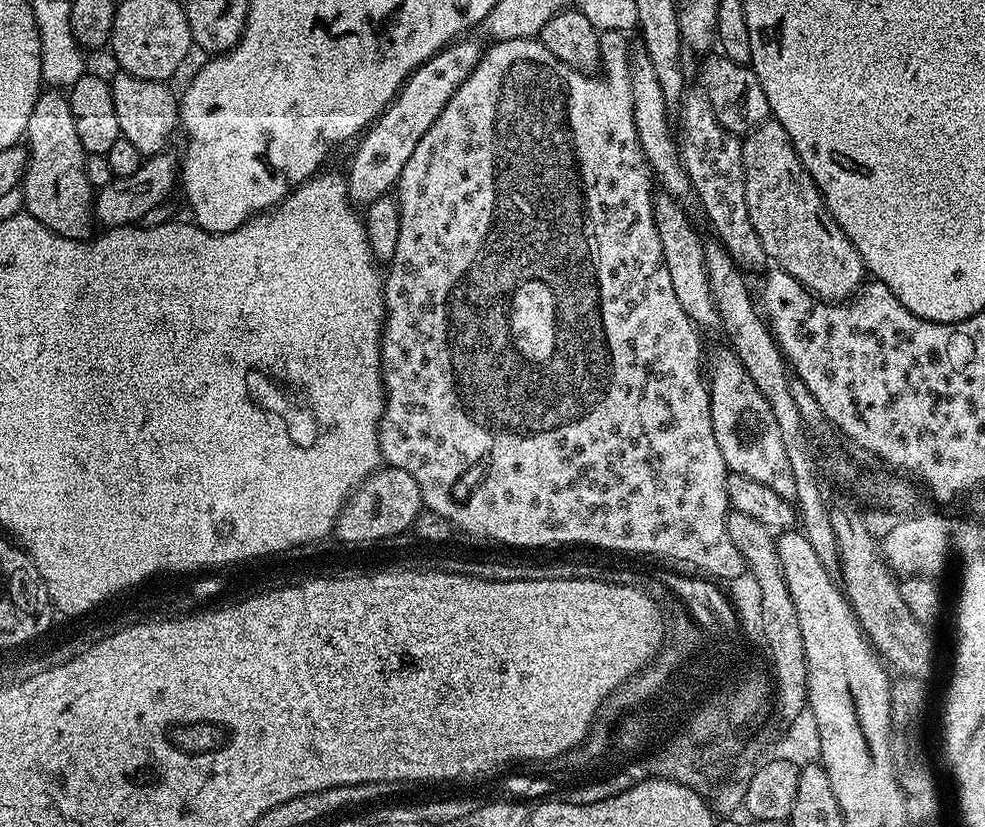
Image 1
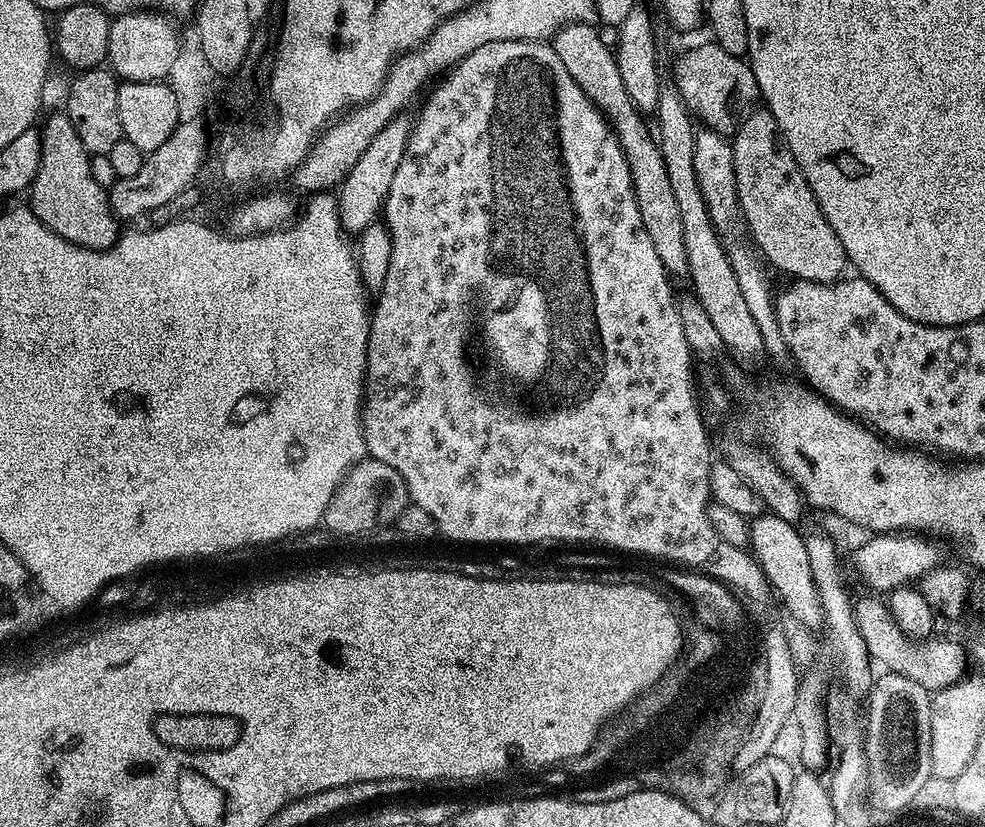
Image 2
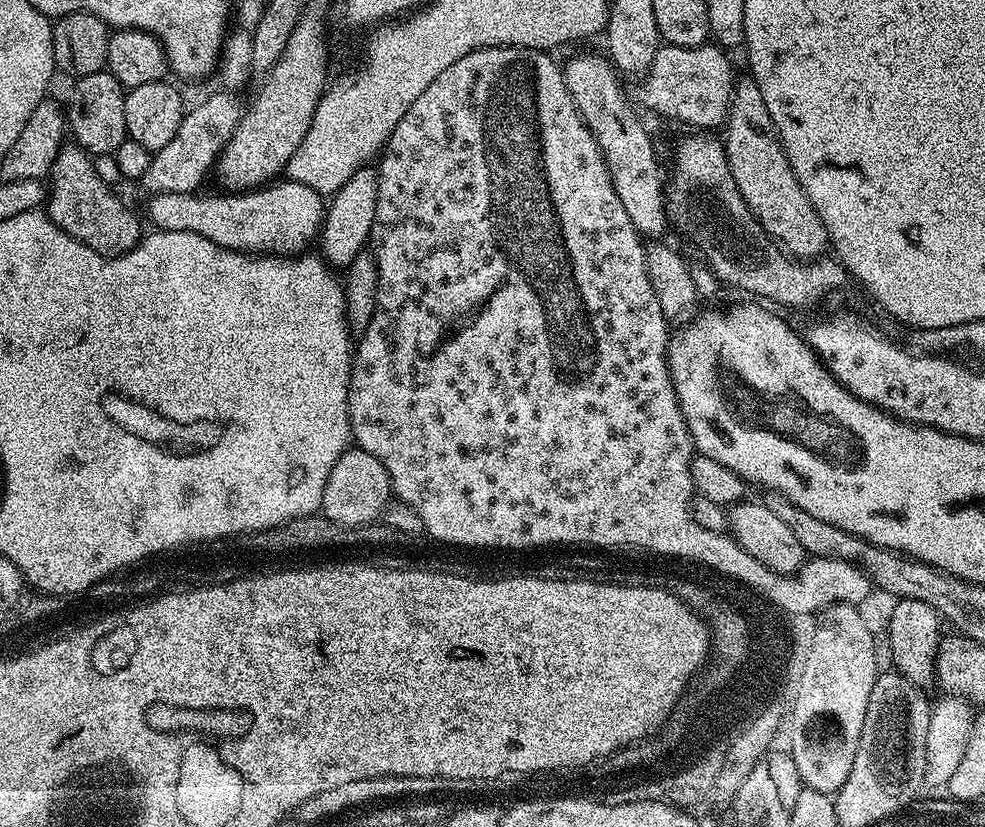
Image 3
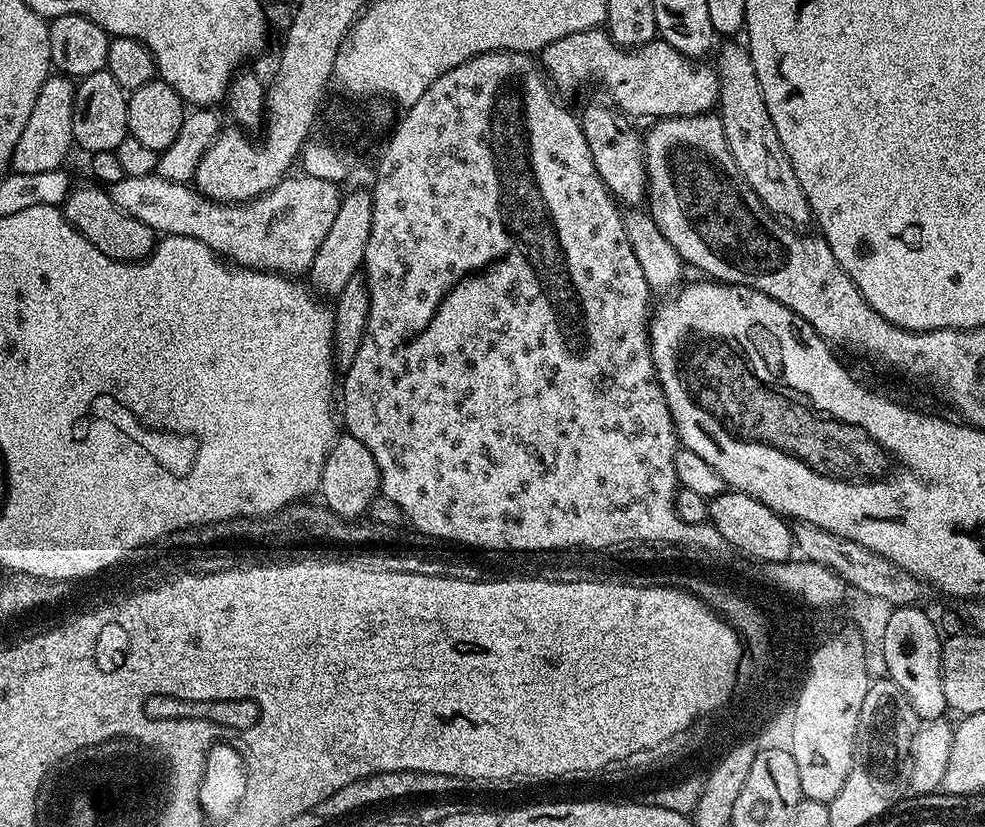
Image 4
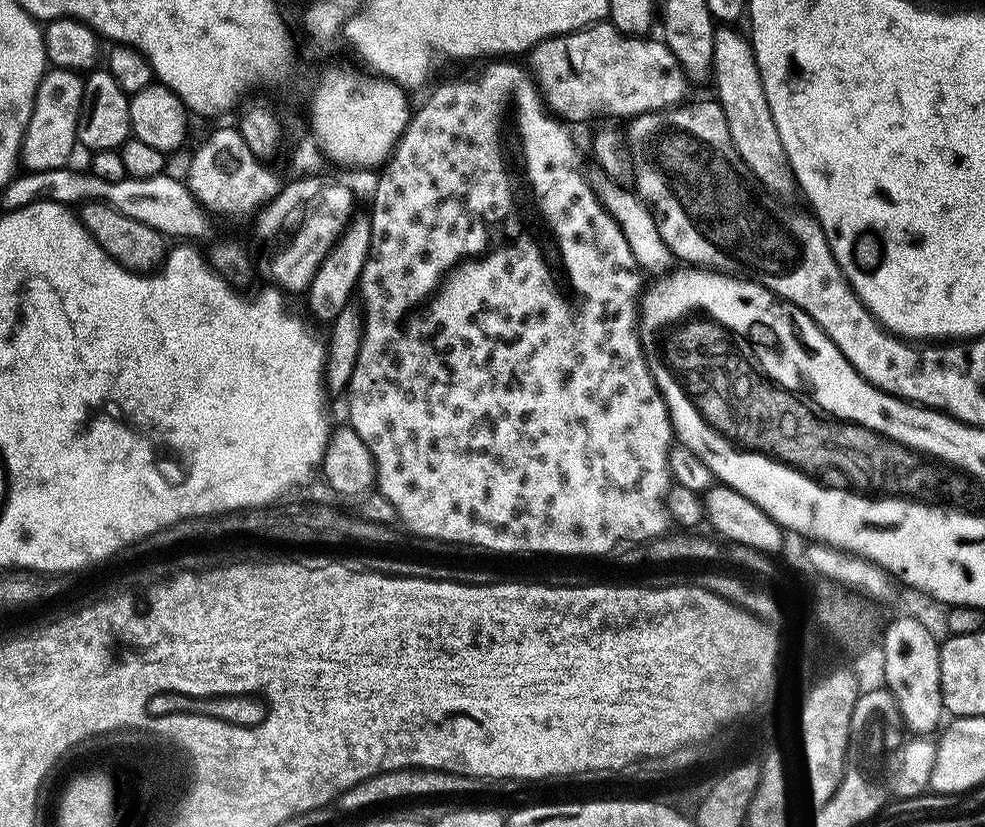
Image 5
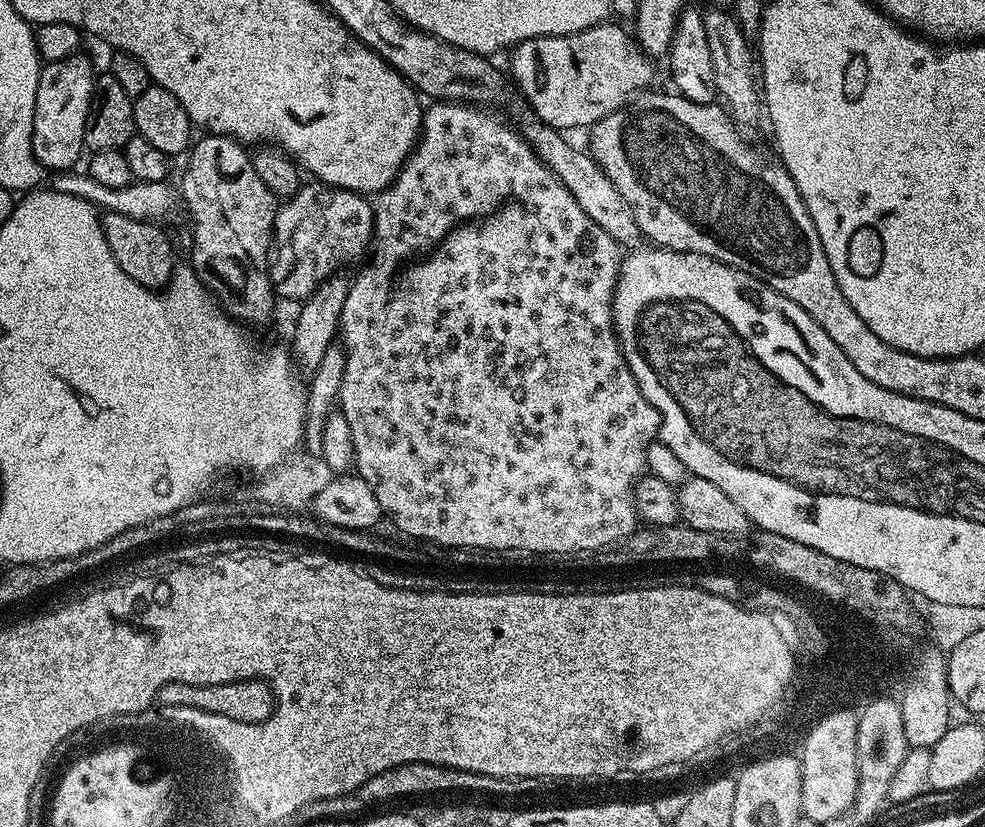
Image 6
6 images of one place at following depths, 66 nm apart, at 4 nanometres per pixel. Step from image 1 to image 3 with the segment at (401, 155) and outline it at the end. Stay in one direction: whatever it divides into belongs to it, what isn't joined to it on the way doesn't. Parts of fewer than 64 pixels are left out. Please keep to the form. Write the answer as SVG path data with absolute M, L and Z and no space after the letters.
M375 167L360 168L354 178L350 178L350 182L346 182L346 186L338 189L327 201L324 223L318 233L318 245L321 248L319 251L333 269L347 269L349 262L359 252L365 251L374 226L379 181Z

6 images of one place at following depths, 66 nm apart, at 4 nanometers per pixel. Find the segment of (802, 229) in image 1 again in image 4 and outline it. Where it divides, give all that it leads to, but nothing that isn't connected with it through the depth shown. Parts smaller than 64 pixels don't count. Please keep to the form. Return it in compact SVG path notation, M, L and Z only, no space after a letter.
M724 42L720 57L714 61L716 75L720 78L718 115L726 130L726 142L742 178L758 194L768 211L781 221L792 226L809 223L812 211L806 194L794 174L794 166L774 130L770 110L766 110L766 98L762 98L762 86L758 86L758 74L754 74L754 62L743 43Z

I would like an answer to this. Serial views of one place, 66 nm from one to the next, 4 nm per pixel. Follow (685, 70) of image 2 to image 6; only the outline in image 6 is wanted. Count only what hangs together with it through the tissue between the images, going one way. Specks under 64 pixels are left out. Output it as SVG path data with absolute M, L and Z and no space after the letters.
M613 22L595 24L585 32L571 32L569 36L539 36L523 40L511 49L512 76L516 79L515 87L519 95L528 101L528 105L551 128L569 130L568 128L591 129L602 118L625 107L632 97L645 91L652 80L652 64L645 52L636 43L631 31L619 28Z

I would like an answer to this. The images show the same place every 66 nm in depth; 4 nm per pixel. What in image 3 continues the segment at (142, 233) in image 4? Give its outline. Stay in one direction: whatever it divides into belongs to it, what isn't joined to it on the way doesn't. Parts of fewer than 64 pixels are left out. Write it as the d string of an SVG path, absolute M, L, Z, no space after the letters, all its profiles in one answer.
M68 142L52 163L46 180L46 214L70 238L106 257L134 250L142 239L140 220L115 196L113 185L98 178L93 157L79 144Z

